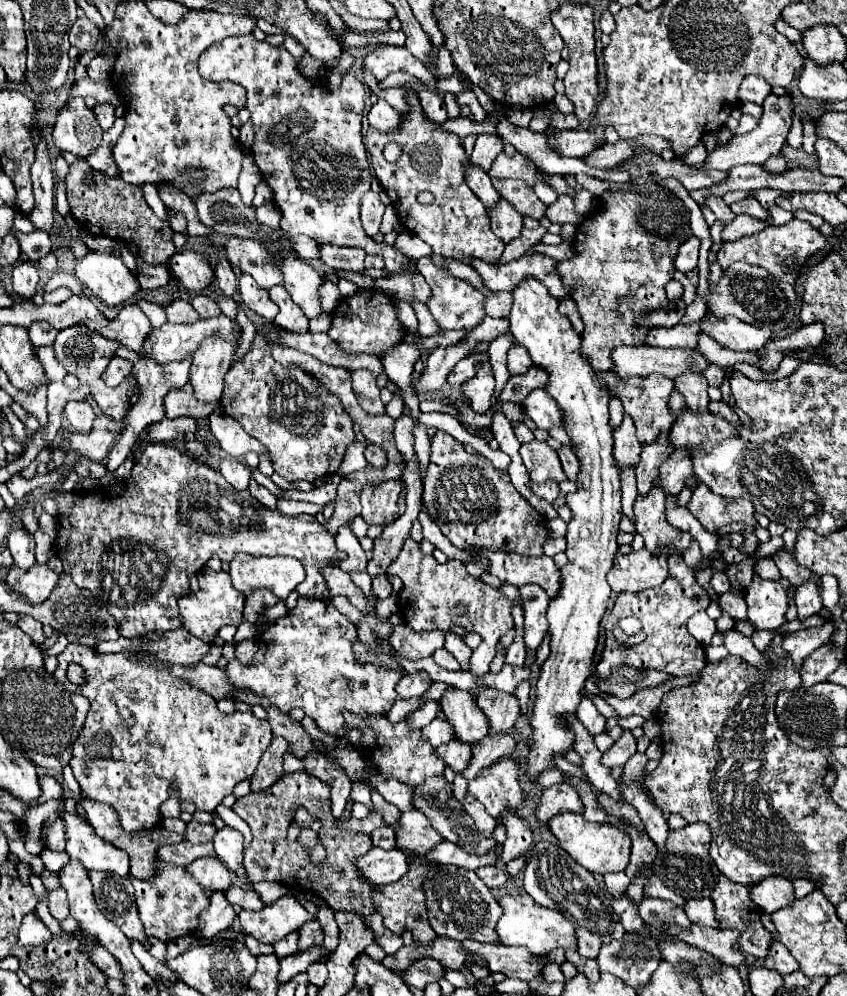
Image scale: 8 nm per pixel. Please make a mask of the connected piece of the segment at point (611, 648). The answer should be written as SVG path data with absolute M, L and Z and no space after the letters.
M670 555L668 557L668 579L660 587L644 589L640 593L624 591L616 597L616 603L608 617L618 617L618 613L634 615L641 622L642 629L646 633L646 640L642 645L622 649L612 639L612 633L610 633L614 623L606 625L608 635L606 635L602 659L594 669L596 677L606 679L608 673L612 673L616 667L622 667L622 665L636 667L638 671L658 669L664 673L672 673L672 677L698 677L706 665L706 651L704 651L704 645L688 633L686 623L694 613L704 611L708 605L710 605L708 593L696 583L694 571L684 563L682 555Z

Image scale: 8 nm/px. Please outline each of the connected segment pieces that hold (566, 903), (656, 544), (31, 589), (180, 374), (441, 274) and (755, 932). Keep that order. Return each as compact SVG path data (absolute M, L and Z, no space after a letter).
M536 841L526 851L526 859L528 859L524 867L526 893L536 903L548 909L556 909L562 915L568 915L568 919L572 919L576 927L580 955L596 957L600 945L610 943L612 939L620 939L624 935L620 917L612 911L612 897L608 897L604 889L598 885L596 877L588 869L580 867L572 857L568 857L564 849L548 841Z
M652 487L648 495L638 497L634 503L636 515L636 531L644 537L644 547L652 553L666 549L668 545L676 545L682 553L688 549L692 535L672 527L664 517L664 491Z
M46 563L44 565L34 565L30 569L20 569L20 567L12 567L6 583L24 593L30 603L42 603L48 599L48 595L52 593L52 589L58 583L58 573L54 569L50 569Z
M126 347L118 349L116 355L128 357L128 359L134 363L134 373L136 373L136 381L138 381L138 385L140 385L140 393L138 393L136 403L132 405L132 409L130 409L128 415L126 415L126 429L124 429L124 433L122 433L120 439L114 443L114 447L112 447L110 455L108 455L108 463L106 463L108 471L116 471L116 467L122 465L122 461L126 459L130 447L134 445L134 441L138 439L138 435L142 433L142 429L144 429L146 425L156 423L156 421L160 421L162 417L166 417L164 397L166 397L166 393L168 393L170 389L182 389L182 387L186 385L186 381L188 381L188 367L190 367L190 359L176 361L176 363L166 363L166 365L156 365L156 363L152 363L152 361L140 361L138 355L136 355L136 351L130 351L130 349L126 349Z
M432 257L418 259L416 267L432 289L432 299L428 301L428 309L442 329L470 329L470 327L478 327L482 323L482 319L486 317L486 313L484 313L486 297L484 297L482 291L478 291L468 281L454 277L448 269L436 267Z
M720 875L718 885L716 885L714 893L712 893L712 901L714 901L714 907L716 907L716 917L720 921L720 929L738 929L740 931L738 941L740 941L742 951L748 953L748 955L754 955L758 959L766 959L768 951L770 951L770 945L774 941L774 933L770 933L762 925L762 919L760 919L762 911L760 911L760 907L756 907L756 903L752 903L750 889L752 887L732 883L728 877Z

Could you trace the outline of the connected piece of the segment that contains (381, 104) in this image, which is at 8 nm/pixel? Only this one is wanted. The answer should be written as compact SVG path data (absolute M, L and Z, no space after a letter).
M378 99L368 113L368 123L378 131L396 131L396 127L400 127L400 121L396 119L398 115L400 113L394 107L390 107L384 99Z

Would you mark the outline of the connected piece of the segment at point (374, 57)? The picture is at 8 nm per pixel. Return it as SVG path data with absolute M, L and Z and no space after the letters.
M384 45L374 49L372 53L368 53L364 57L364 63L360 65L360 71L370 71L374 75L376 81L384 79L386 75L394 73L394 71L408 71L414 77L418 77L420 81L424 81L430 90L435 91L436 79L424 67L422 61L414 59L404 47L394 47L394 45Z

